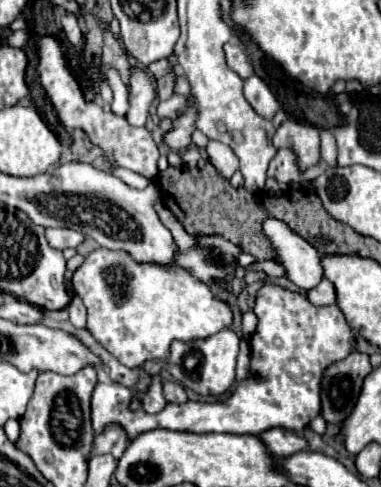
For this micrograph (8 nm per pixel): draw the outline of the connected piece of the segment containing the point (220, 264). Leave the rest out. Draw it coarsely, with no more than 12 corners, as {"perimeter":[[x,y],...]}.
{"perimeter":[[218,236],[178,254],[178,264],[202,282],[230,282],[240,248]]}

